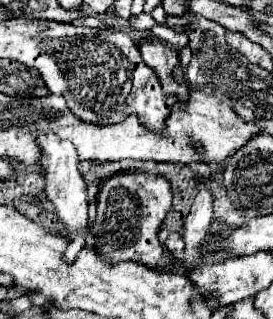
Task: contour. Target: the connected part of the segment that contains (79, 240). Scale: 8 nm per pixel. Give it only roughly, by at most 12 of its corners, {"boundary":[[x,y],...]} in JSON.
{"boundary":[[40,135],[46,195],[74,261],[86,245],[88,201],[70,141]]}

